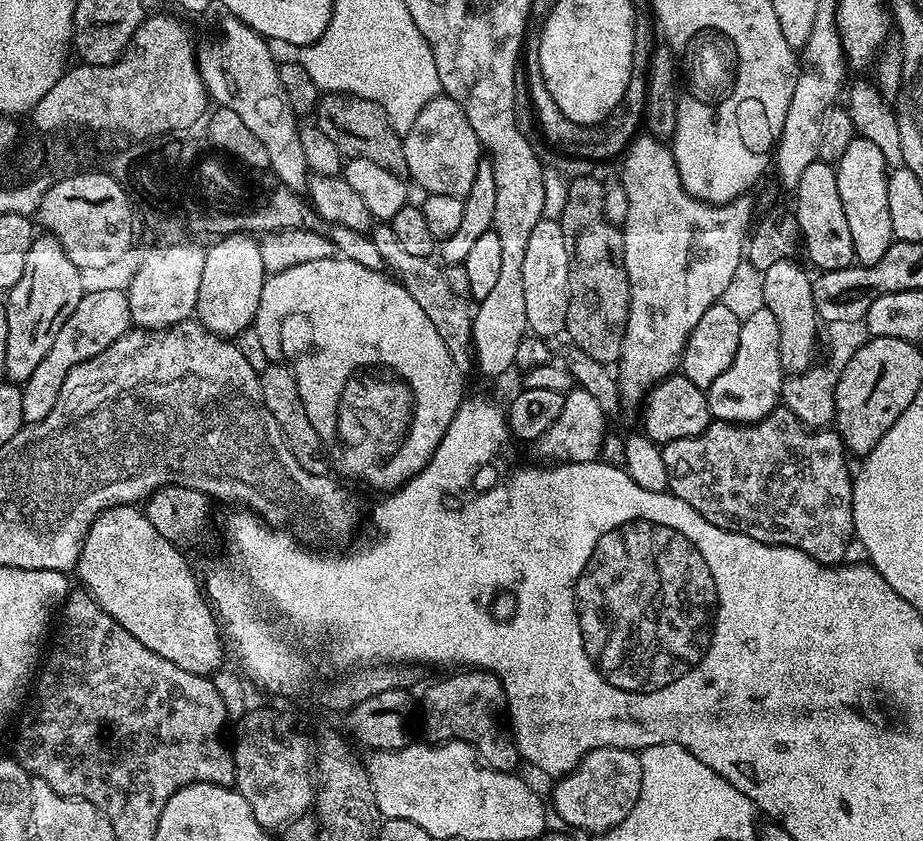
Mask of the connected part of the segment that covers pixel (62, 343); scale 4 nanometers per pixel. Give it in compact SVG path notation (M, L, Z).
M96 288L93 292L92 289L85 291L84 297L78 302L78 306L74 306L74 314L70 314L70 318L66 318L62 330L58 330L58 338L54 338L54 346L50 346L46 358L42 358L42 363L36 367L34 374L30 374L28 381L22 385L24 390L22 410L24 411L25 425L35 426L42 418L46 418L46 414L50 414L50 410L54 410L54 402L58 402L62 382L66 382L66 374L70 374L70 370L74 370L74 366L102 354L102 350L106 350L106 346L118 342L118 338L126 335L132 327L127 291L120 289L119 292L116 288Z

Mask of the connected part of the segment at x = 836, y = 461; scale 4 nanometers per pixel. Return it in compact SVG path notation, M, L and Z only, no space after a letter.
M777 406L768 416L754 424L731 424L717 420L709 424L706 430L702 430L702 434L698 434L694 438L678 438L674 442L663 445L662 451L666 464L666 474L668 475L667 491L671 492L673 496L682 498L682 502L686 502L686 506L694 506L694 510L698 510L698 514L702 514L702 518L706 518L706 522L710 522L722 530L730 530L743 536L749 536L763 544L797 548L806 554L810 554L810 558L814 558L819 564L835 566L847 557L844 555L848 552L848 543L853 543L854 540L852 531L853 473L850 468L848 472L849 457L846 455L845 446L840 440L840 434L831 427L819 430L807 428L802 422L798 422L798 418L789 408Z

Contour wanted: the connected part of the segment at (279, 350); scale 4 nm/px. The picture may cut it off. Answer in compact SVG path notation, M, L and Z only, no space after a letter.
M333 258L302 262L290 266L288 270L271 273L262 286L262 298L258 302L258 314L254 327L258 339L262 342L262 350L266 350L269 361L283 361L295 374L302 406L306 406L306 414L314 430L318 430L318 438L324 444L324 451L331 467L337 468L344 476L353 476L354 479L365 480L376 488L384 488L380 490L395 490L426 467L438 442L442 442L442 434L446 434L454 414L459 410L460 401L465 399L464 380L460 377L461 365L456 364L450 350L446 350L446 342L442 342L438 330L434 330L434 322L426 318L426 310L421 310L418 302L414 302L414 298L410 298L410 294L406 294L404 287L391 275L366 270L366 266L358 262Z

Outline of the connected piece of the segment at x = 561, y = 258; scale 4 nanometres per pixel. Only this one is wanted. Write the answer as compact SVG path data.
M540 220L526 242L526 254L522 258L522 291L526 297L526 322L528 332L541 338L553 338L565 331L566 310L570 298L570 266L568 265L568 247L562 234L559 220Z

